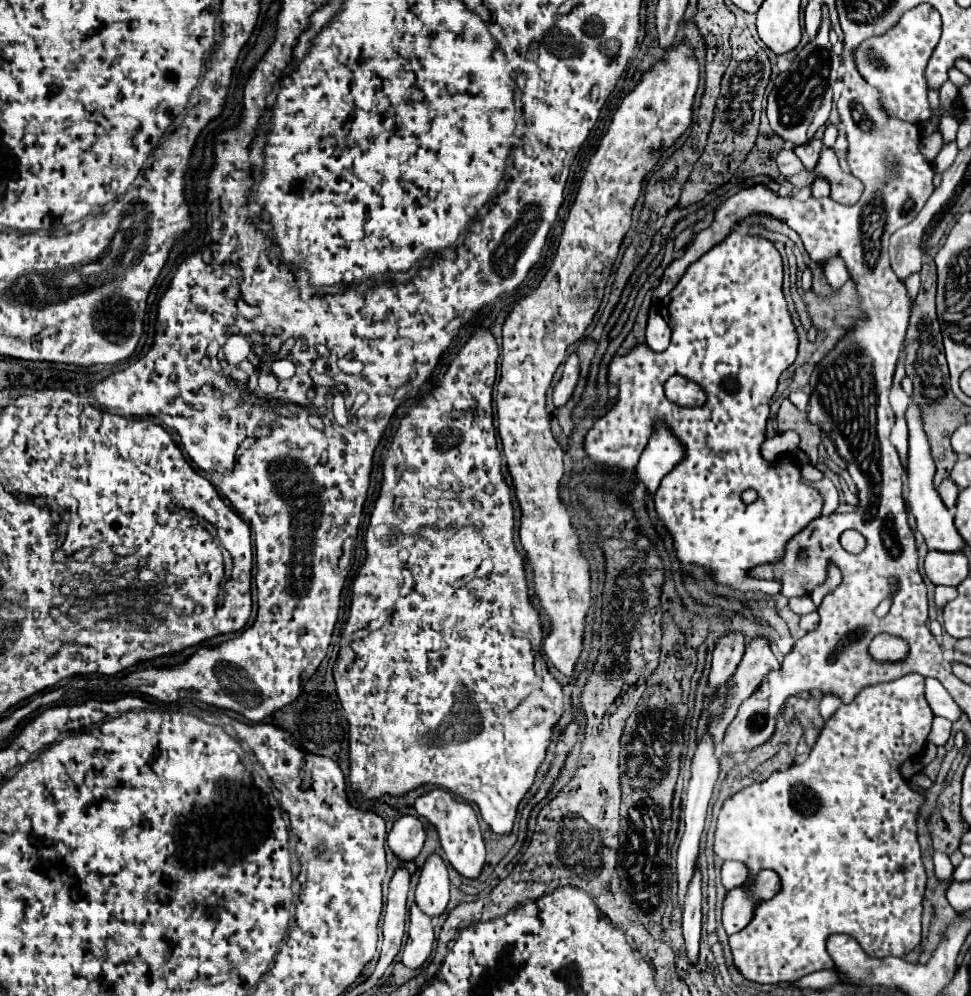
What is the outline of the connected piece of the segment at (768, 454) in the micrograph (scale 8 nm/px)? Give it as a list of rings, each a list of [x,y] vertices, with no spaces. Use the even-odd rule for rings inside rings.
[[[789,430],[789,432],[783,432],[783,434],[777,434],[773,436],[771,440],[765,440],[763,446],[761,446],[761,456],[765,456],[765,460],[773,462],[781,456],[785,456],[787,452],[791,452],[795,448],[795,432]]]

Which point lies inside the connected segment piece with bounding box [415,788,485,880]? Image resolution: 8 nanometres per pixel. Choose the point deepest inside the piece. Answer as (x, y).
(461, 838)

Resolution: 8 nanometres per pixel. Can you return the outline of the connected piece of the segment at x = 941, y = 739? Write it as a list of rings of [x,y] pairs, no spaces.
[[[935,718],[929,742],[933,742],[935,746],[943,746],[949,740],[949,736],[951,736],[951,722],[947,718]]]

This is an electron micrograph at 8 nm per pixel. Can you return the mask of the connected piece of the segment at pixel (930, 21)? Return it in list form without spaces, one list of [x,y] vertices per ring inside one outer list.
[[[921,4],[911,8],[901,16],[893,30],[883,36],[873,36],[857,46],[855,64],[865,82],[875,86],[881,96],[881,106],[893,118],[905,120],[909,124],[919,124],[921,120],[929,120],[933,110],[927,100],[927,80],[925,66],[929,62],[929,54],[935,50],[941,38],[941,16],[929,6]]]

